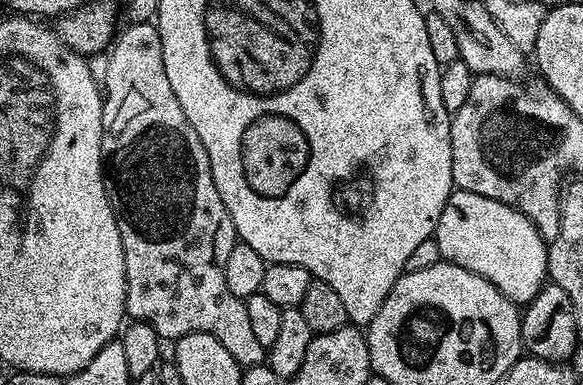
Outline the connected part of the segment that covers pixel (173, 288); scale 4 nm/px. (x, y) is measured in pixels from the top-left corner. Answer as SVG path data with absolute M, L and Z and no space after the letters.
M142 21L136 25L128 24L127 30L120 32L110 46L107 57L107 85L105 81L105 96L103 99L103 138L101 139L101 151L103 152L103 182L107 188L107 198L113 207L113 215L117 219L117 231L121 235L121 247L125 255L125 279L127 280L127 312L126 316L131 321L148 321L157 331L161 339L169 339L174 343L180 337L204 333L213 335L233 359L241 367L249 365L262 365L267 359L267 349L261 347L260 341L254 335L249 324L249 311L246 300L233 291L225 283L225 271L223 265L229 260L229 251L237 244L233 219L229 219L229 211L225 211L225 203L221 203L221 195L217 195L217 183L213 183L209 155L197 135L193 131L193 123L185 119L185 111L181 111L181 103L177 103L177 95L173 95L173 87L169 87L169 75L165 75L165 59L161 55L161 35L154 24Z

